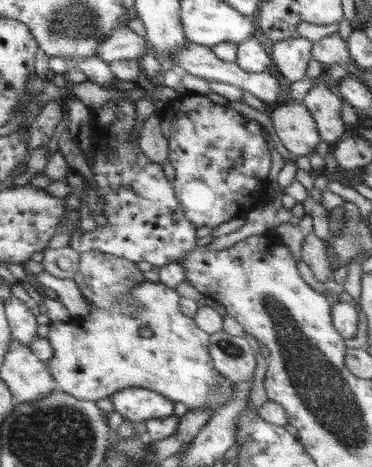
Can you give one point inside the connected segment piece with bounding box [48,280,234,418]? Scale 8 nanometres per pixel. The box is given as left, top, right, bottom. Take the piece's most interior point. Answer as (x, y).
(154, 344)

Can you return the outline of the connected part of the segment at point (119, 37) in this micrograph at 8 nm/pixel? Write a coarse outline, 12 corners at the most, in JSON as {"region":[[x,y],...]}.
{"region":[[128,24],[118,27],[100,56],[114,60],[142,59],[147,37]]}

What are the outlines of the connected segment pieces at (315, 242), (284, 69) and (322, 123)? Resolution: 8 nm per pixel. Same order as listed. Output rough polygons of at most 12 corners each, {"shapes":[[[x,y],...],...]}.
{"shapes":[[[313,232],[304,238],[300,258],[316,280],[334,280],[324,241]],[[292,36],[274,44],[272,63],[289,83],[304,79],[310,41]],[[321,76],[303,102],[321,140],[332,147],[346,132],[344,101]]]}

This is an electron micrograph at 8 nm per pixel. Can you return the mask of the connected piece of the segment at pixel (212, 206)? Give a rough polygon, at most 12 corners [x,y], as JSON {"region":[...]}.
{"region":[[202,94],[166,104],[173,185],[197,228],[268,199],[257,122]]}

